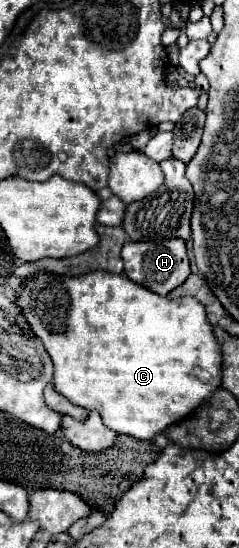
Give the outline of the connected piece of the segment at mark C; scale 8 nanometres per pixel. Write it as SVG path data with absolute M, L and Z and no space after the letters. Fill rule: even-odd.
M44 270L40 274L32 274L32 278L26 280L18 288L16 304L20 306L26 322L32 326L32 332L42 340L46 352L50 354L50 358L54 362L54 380L52 380L52 384L58 390L58 394L68 398L72 404L78 404L78 406L88 408L88 410L98 410L104 424L108 428L120 432L120 434L128 434L128 436L134 436L138 440L154 438L154 434L164 430L168 424L174 424L174 422L186 418L188 414L192 414L192 410L196 410L198 404L202 400L206 400L220 386L220 368L222 368L220 346L216 344L216 338L212 334L212 326L206 320L204 306L200 302L196 302L196 298L192 298L192 296L170 300L166 296L158 296L152 290L132 282L124 274L116 276L116 274L108 274L106 270L96 270L92 274L82 274L82 276L58 276L58 274L52 274L52 272Z

